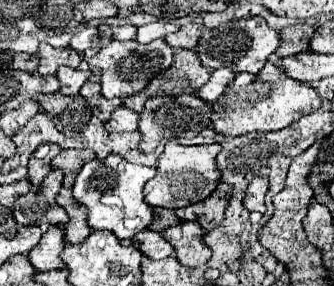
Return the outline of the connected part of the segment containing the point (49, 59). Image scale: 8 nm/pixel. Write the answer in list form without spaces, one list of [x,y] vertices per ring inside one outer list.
[[[39,43],[39,67],[37,67],[37,73],[39,75],[53,75],[57,71],[57,67],[61,65],[67,65],[67,67],[77,67],[81,57],[71,49],[71,47],[65,47],[65,49],[55,49],[51,47],[49,43]]]

